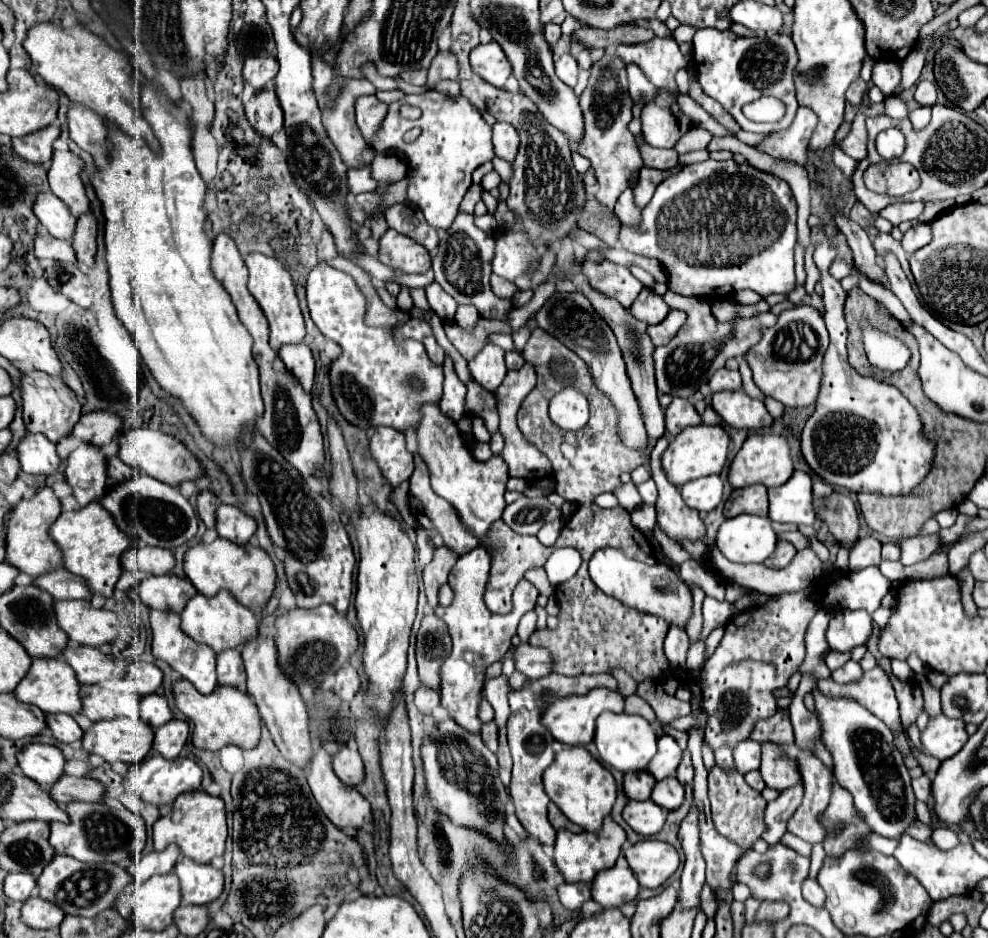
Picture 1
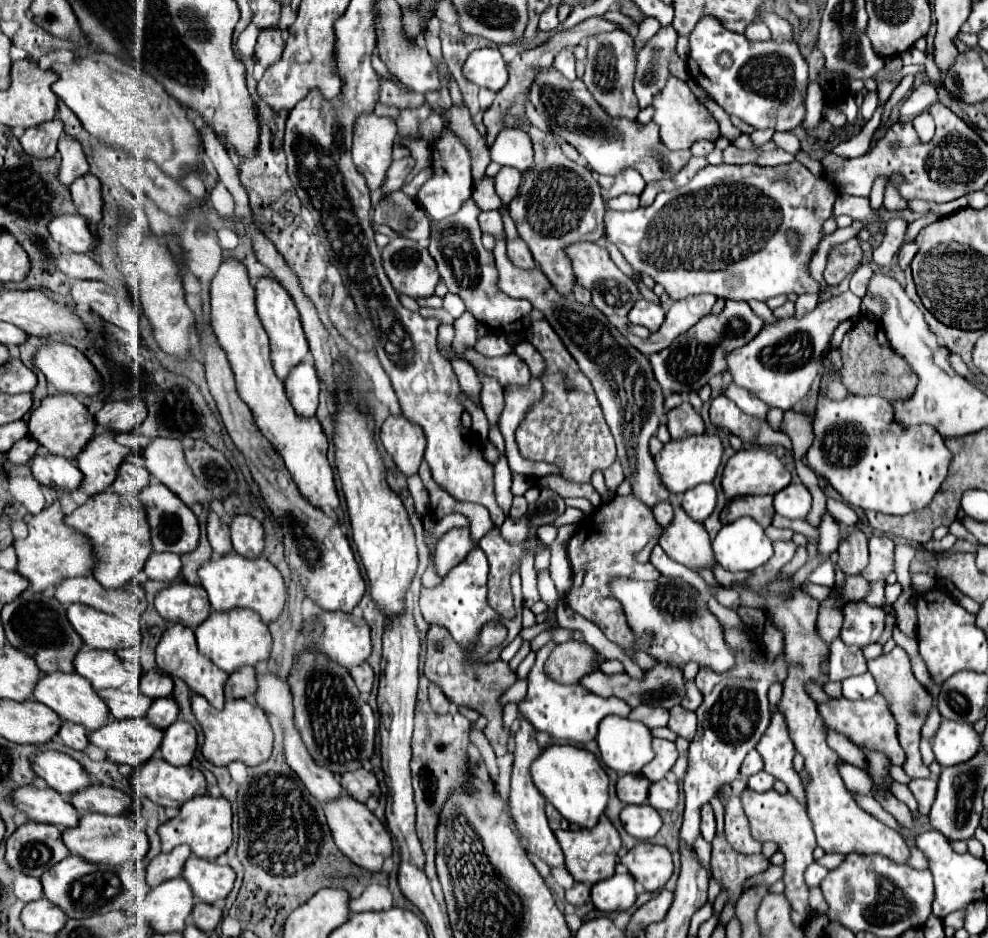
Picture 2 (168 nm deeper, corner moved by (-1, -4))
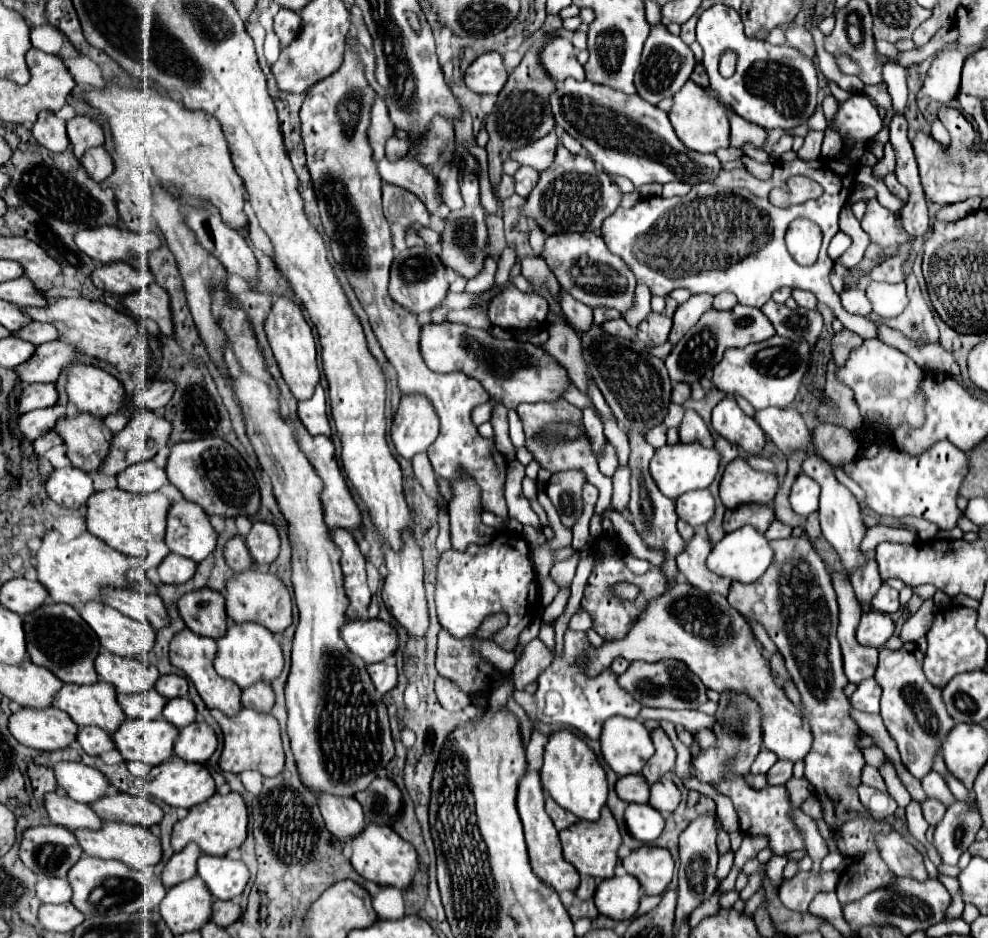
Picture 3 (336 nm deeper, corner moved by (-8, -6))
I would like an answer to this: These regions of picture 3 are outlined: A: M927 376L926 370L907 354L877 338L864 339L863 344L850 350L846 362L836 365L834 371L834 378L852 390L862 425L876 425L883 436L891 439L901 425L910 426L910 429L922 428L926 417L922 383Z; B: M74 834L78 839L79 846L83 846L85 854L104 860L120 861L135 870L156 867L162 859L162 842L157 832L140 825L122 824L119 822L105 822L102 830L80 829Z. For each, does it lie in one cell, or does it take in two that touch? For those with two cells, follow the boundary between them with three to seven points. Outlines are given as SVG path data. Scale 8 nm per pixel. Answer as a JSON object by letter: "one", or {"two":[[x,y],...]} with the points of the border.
{"A":"one","B":"one"}

